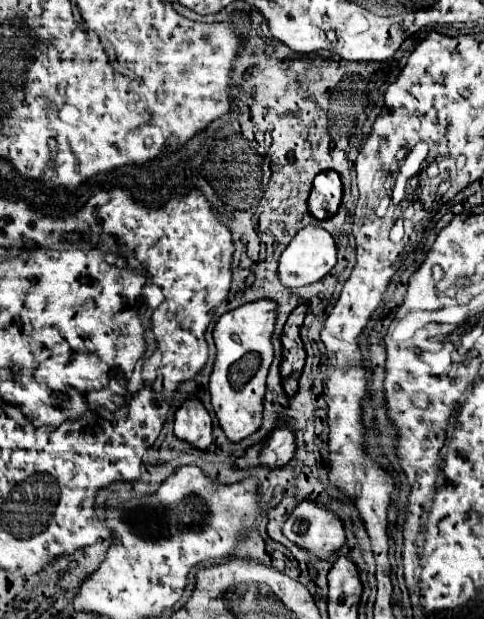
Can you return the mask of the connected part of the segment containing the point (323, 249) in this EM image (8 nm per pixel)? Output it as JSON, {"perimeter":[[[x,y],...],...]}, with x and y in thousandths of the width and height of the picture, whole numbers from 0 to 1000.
{"perimeter":[[[632,365],[607,381],[607,388],[583,407],[583,414],[574,420],[574,449],[579,449],[583,462],[591,462],[591,465],[620,465],[620,462],[636,462],[636,459],[665,452],[690,433],[690,426],[694,426],[690,384],[669,368]]]}

